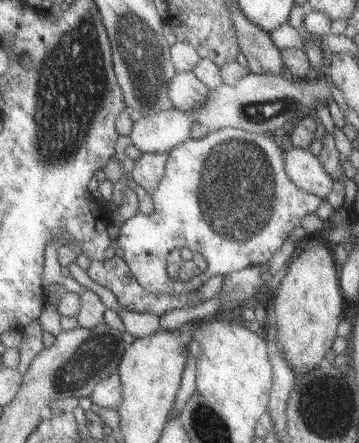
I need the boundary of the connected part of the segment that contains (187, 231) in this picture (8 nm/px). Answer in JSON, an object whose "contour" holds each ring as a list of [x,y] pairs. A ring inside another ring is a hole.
{"contour":[[[222,128],[208,132],[200,139],[188,138],[170,153],[162,183],[154,193],[156,209],[152,215],[136,214],[122,221],[116,244],[123,250],[136,279],[151,292],[188,293],[214,275],[228,275],[251,265],[268,263],[284,245],[294,227],[305,215],[315,213],[322,197],[300,190],[284,169],[284,151],[271,135],[254,135],[241,129]],[[176,248],[191,249],[206,261],[206,269],[188,279],[176,281],[169,271],[170,253]]]}

